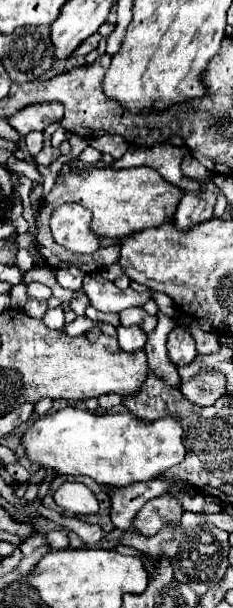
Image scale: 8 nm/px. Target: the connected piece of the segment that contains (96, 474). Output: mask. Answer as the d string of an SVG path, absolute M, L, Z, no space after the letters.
M71 406L39 418L23 436L23 446L27 458L37 466L53 468L57 474L89 476L99 484L117 488L155 480L165 470L181 464L187 452L181 424L171 416L145 422L131 412L97 416Z

